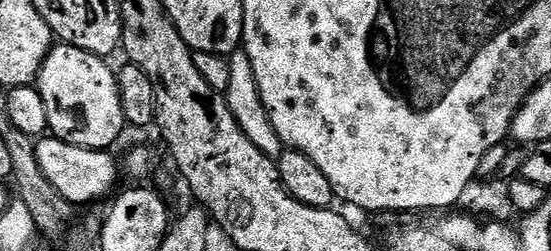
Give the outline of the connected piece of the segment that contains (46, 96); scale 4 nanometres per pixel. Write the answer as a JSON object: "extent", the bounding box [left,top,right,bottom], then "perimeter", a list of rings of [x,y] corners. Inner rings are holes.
{"extent":[37,42,123,151],"perimeter":[[[60,42],[39,70],[37,86],[41,101],[45,101],[45,113],[50,134],[69,145],[84,147],[90,151],[105,151],[114,148],[114,143],[123,135],[121,93],[116,72],[106,58],[94,55],[85,49]]]}

